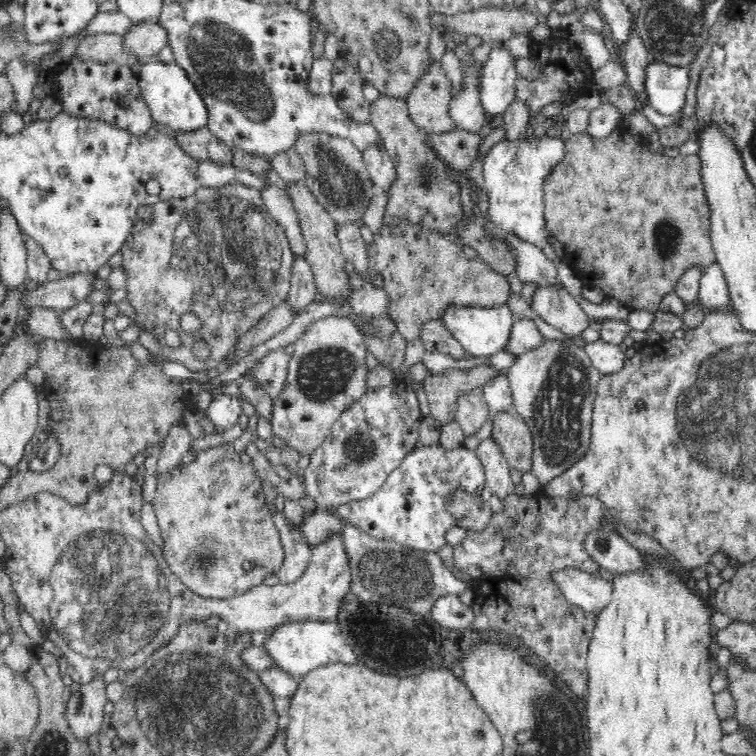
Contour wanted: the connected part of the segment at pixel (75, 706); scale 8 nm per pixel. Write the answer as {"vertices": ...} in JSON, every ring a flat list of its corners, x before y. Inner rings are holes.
{"vertices":[[96,675,92,682,74,687,66,707,72,732,86,741,92,736,92,732,98,732,103,723,106,702,106,684,103,676]]}

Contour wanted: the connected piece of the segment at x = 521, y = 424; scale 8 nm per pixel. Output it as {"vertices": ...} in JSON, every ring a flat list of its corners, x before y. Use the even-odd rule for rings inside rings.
{"vertices":[[514,411,490,412,493,429,490,440,497,444,510,468,523,474,532,471,534,442,525,420]]}

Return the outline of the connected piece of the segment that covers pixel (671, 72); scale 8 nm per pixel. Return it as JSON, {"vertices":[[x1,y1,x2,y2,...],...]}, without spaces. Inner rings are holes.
{"vertices":[[652,62,646,69,645,91,651,108,664,116,676,116,688,92,687,68]]}

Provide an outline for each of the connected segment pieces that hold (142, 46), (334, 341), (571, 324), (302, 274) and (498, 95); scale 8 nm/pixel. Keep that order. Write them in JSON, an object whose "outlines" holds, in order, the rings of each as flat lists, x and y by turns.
{"outlines":[[[137,23,123,34,125,49,146,63,159,62,159,52,169,44,167,30,160,23]],[[338,316,312,323,293,344,287,380,282,392,273,399,270,422,276,437,300,456,310,456,322,445,342,412,367,391,367,347,358,324,349,317]],[[537,286,532,296,532,309,537,316,567,335,581,334,589,326,589,317,566,288]],[[304,257,295,258,292,272,291,286,286,300,297,317,316,298,317,286,311,265]],[[495,44,489,59,482,66,479,97,483,112,489,121,497,120,498,114,506,113,514,102,515,59,502,44]]]}

